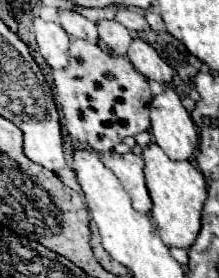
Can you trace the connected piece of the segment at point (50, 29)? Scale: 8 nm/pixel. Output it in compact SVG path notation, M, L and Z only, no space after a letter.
M36 18L32 32L36 36L40 54L48 62L48 66L54 70L68 68L70 36L64 32L64 28L56 22L44 22L42 18Z

